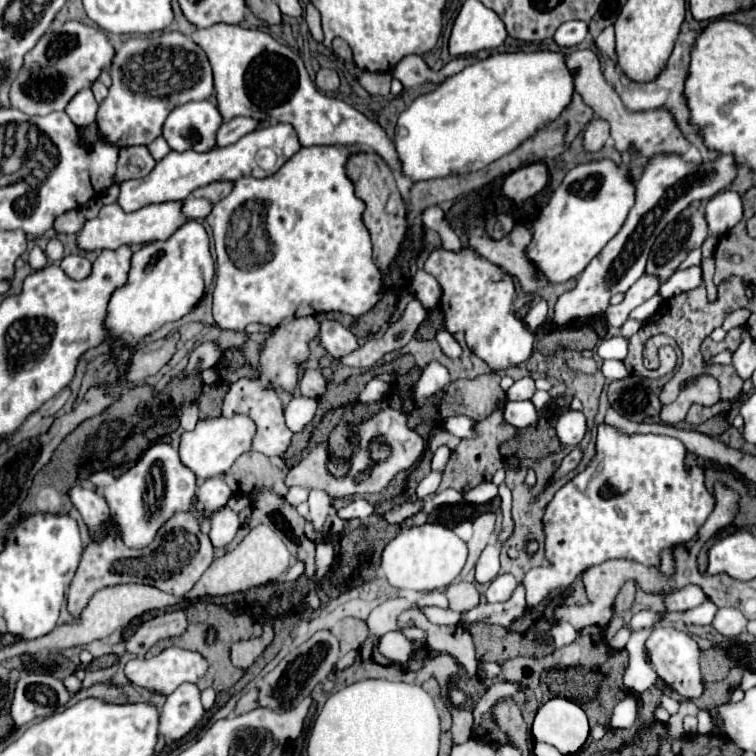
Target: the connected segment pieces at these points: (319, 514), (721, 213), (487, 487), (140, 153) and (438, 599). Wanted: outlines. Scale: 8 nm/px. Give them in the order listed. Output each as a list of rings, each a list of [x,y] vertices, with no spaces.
[[[312,490],[308,496],[308,504],[310,504],[310,520],[314,522],[316,528],[320,528],[330,512],[330,498],[322,490]]]
[[[722,190],[706,204],[706,222],[714,236],[724,236],[744,218],[744,196],[734,190]]]
[[[484,482],[484,484],[476,486],[476,488],[472,488],[470,492],[466,492],[466,500],[474,502],[474,504],[490,502],[496,496],[498,496],[498,486],[494,482]]]
[[[126,146],[120,148],[118,158],[118,184],[134,178],[148,176],[156,166],[150,150],[146,146]]]
[[[430,592],[430,594],[426,594],[424,598],[418,600],[418,606],[426,606],[426,604],[440,606],[440,608],[450,608],[450,604],[448,604],[448,600],[442,592]]]

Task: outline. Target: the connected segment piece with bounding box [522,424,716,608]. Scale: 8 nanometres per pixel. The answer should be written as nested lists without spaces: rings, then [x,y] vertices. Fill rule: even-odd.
[[[600,424],[596,450],[594,462],[556,492],[544,514],[546,558],[552,566],[524,576],[528,608],[556,598],[580,572],[600,564],[600,556],[658,566],[660,550],[692,540],[716,504],[704,486],[704,470],[684,470],[686,448],[676,438],[626,436]]]

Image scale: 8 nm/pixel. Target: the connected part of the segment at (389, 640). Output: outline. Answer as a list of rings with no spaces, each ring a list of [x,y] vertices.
[[[388,632],[380,638],[380,652],[394,660],[394,662],[400,662],[400,664],[406,664],[408,658],[413,654],[412,648],[410,648],[410,640],[400,632]]]

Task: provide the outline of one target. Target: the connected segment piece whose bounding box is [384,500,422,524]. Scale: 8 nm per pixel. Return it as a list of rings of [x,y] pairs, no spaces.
[[[420,500],[414,502],[414,504],[402,504],[402,506],[396,506],[390,512],[386,512],[384,514],[384,520],[386,522],[392,522],[392,524],[402,524],[406,518],[414,516],[420,508],[422,508],[422,502]]]

